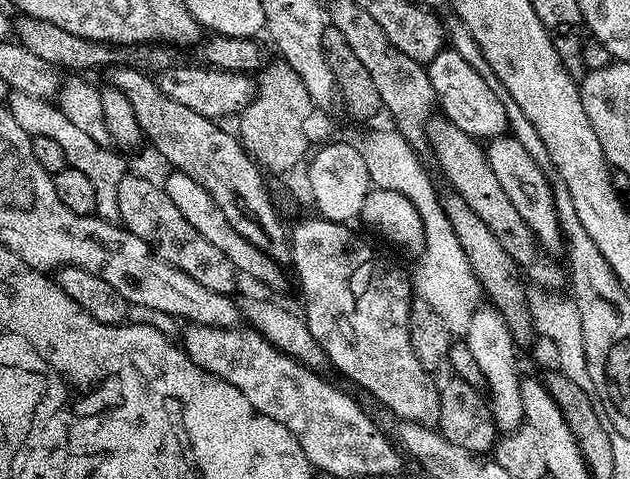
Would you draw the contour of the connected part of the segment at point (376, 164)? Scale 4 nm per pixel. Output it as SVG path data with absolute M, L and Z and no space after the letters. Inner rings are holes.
M393 127L374 129L364 134L361 140L358 139L356 144L360 155L364 155L364 167L368 167L371 186L399 192L419 212L425 246L420 254L422 266L412 273L413 292L422 297L424 303L431 305L444 323L448 323L451 334L465 334L472 315L483 304L484 292L468 263L468 255L464 255L464 247L460 247L460 239L456 239L456 231L452 231L440 192L418 158L421 157L419 150L413 149Z

